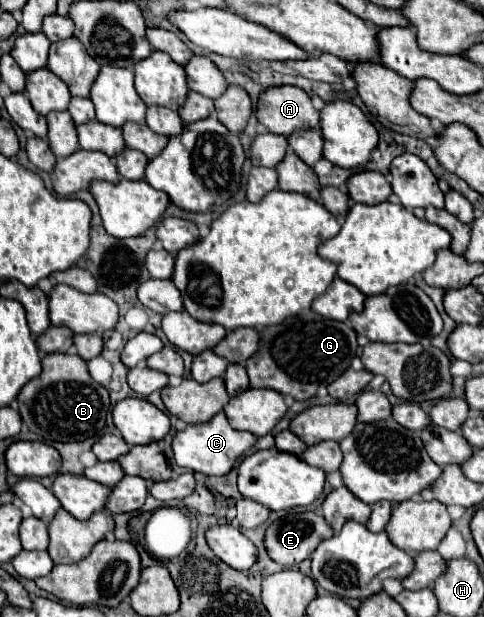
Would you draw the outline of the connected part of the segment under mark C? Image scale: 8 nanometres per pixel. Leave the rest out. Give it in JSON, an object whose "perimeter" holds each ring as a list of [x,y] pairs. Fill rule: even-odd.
{"perimeter":[[[219,412],[211,422],[187,426],[185,430],[179,430],[173,438],[173,456],[175,462],[183,468],[189,468],[193,472],[201,472],[207,476],[225,476],[231,472],[231,468],[241,460],[245,452],[249,452],[255,446],[257,438],[251,432],[239,432],[231,428],[227,416]]]}

